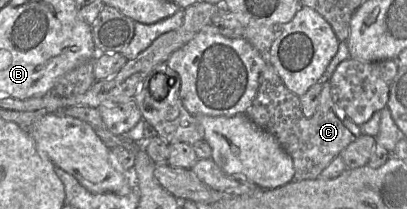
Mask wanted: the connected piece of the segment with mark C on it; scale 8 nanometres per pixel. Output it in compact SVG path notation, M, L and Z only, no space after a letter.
M268 61L259 78L259 88L252 105L245 112L260 128L268 131L293 159L294 180L320 177L324 168L363 133L361 127L339 111L332 99L329 81L322 79L320 101L313 116L306 117L299 96L284 85L274 66Z

